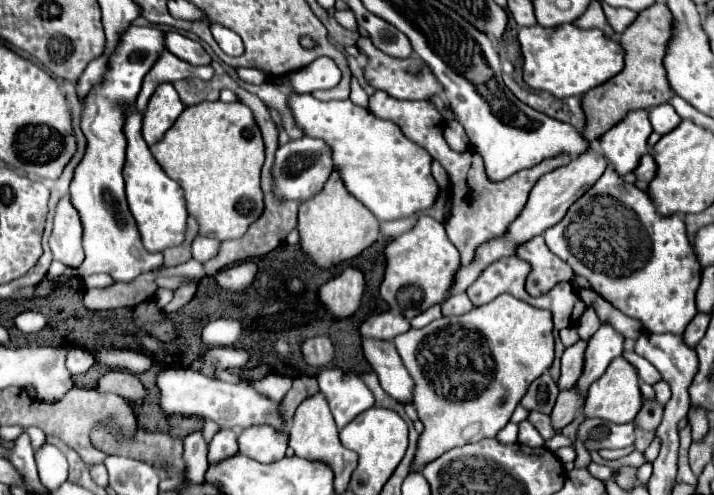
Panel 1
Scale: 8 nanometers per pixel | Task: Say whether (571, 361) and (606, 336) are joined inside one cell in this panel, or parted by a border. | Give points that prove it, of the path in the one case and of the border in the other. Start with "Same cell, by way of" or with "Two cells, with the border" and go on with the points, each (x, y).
Two cells, with the border (575, 387), (576, 382), (578, 381), (578, 378), (581, 376), (583, 370), (583, 361), (585, 351), (587, 348), (587, 341)

